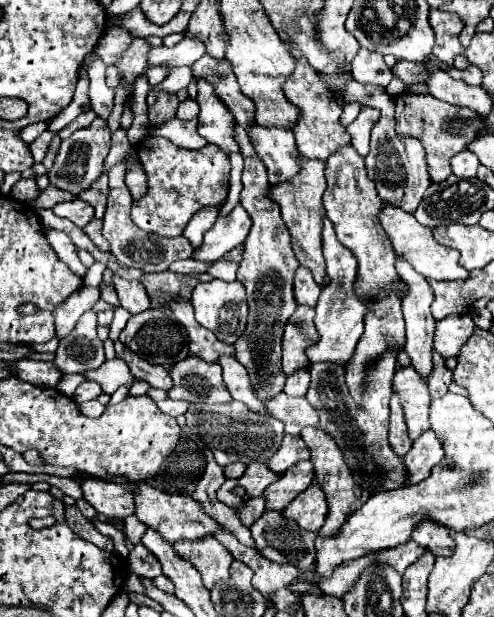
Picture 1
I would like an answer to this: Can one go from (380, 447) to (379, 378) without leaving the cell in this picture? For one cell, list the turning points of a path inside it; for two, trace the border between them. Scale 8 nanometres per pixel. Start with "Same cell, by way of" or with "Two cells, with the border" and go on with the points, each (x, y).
Same cell, by way of (375, 412)

